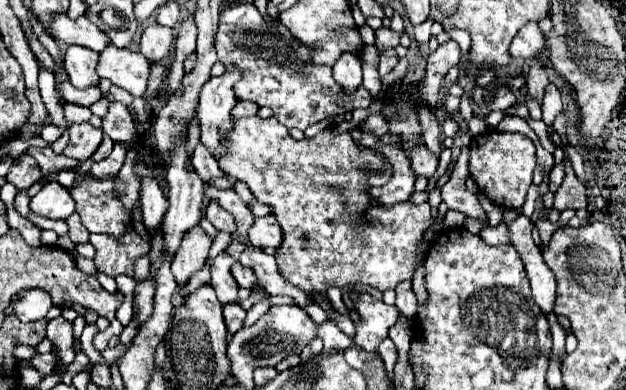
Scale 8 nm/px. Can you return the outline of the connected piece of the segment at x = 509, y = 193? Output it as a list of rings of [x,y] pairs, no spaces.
[[[484,132],[474,136],[470,142],[470,176],[476,180],[480,192],[502,208],[520,208],[524,204],[526,192],[532,184],[532,174],[536,166],[534,142],[524,134],[512,132]]]

